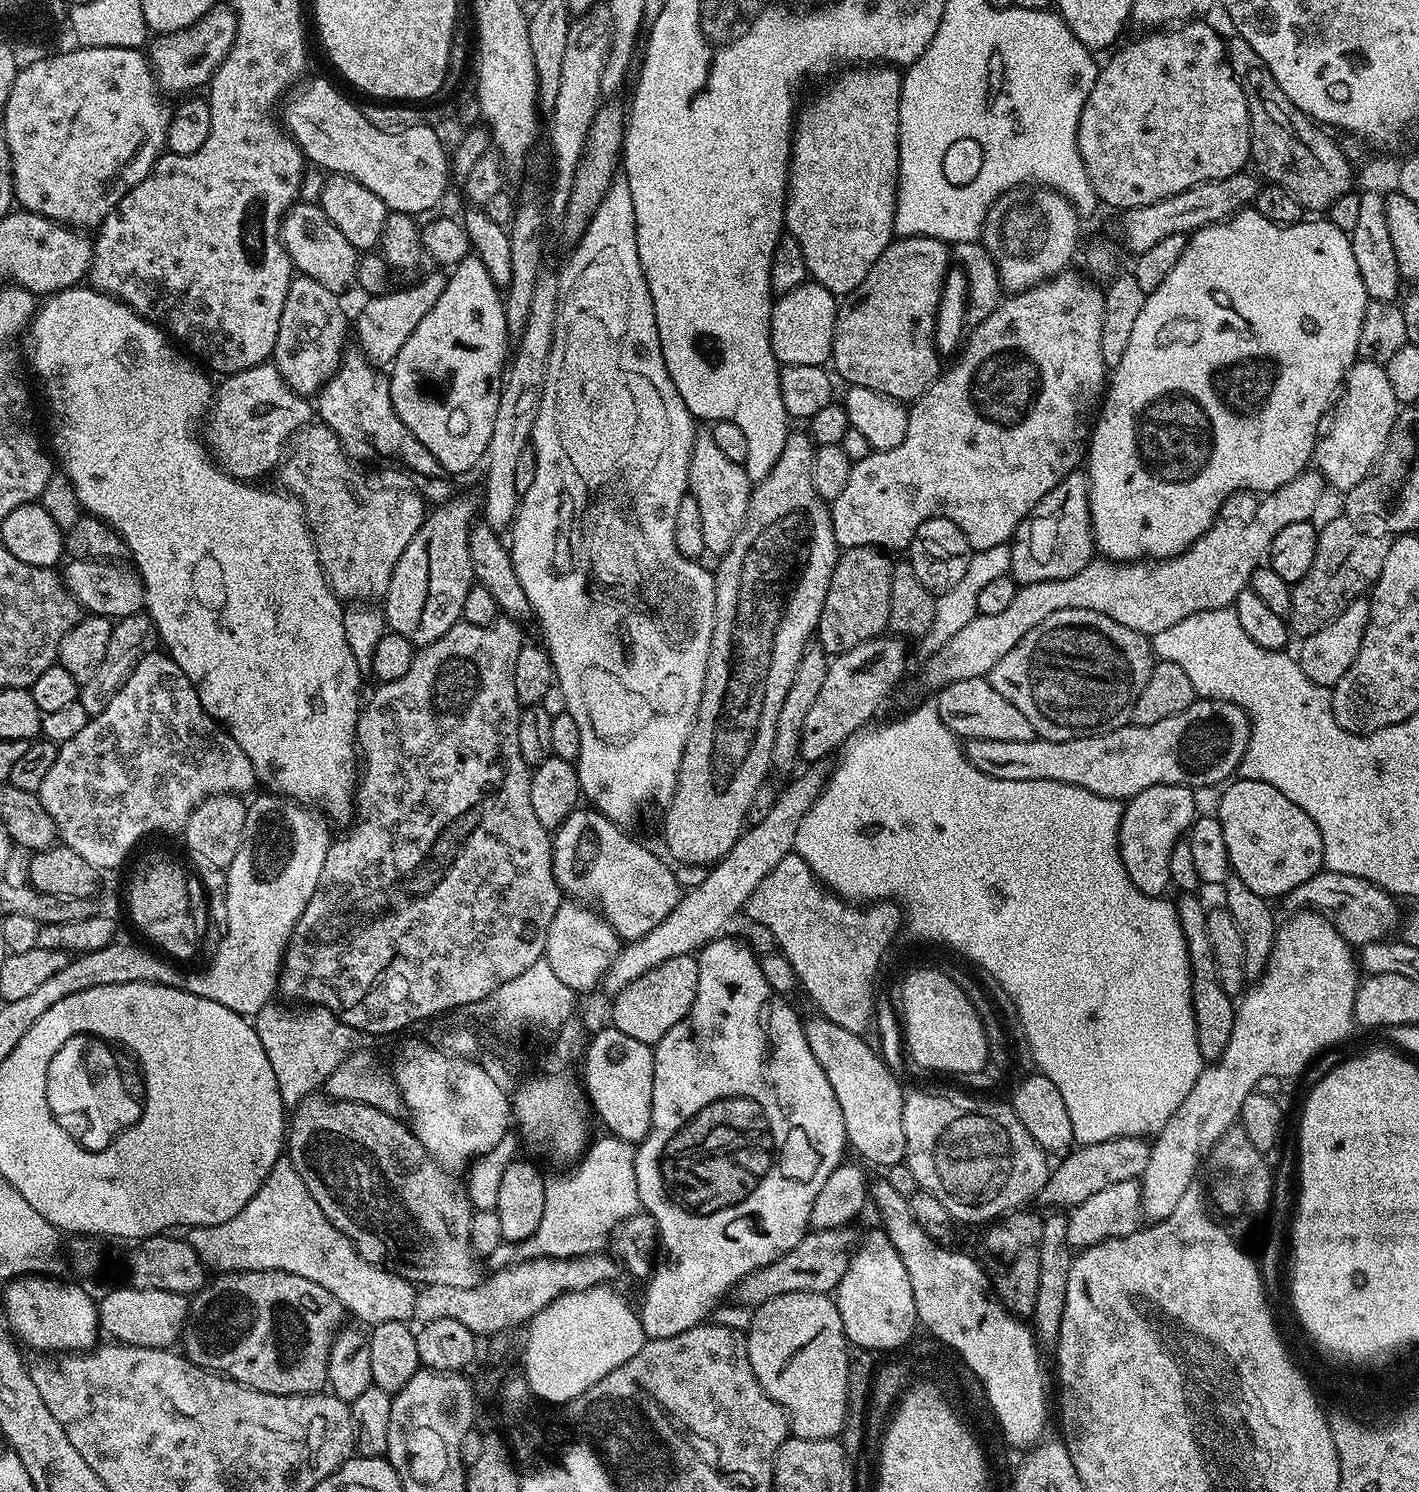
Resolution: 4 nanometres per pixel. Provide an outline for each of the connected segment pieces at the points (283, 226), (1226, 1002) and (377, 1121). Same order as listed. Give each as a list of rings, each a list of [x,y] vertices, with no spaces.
[[[293,204],[280,223],[280,241],[292,260],[293,269],[299,275],[314,278],[314,282],[322,282],[326,290],[344,294],[348,287],[357,283],[358,249],[346,242],[342,230],[326,218],[319,204]]]
[[[1180,894],[1177,897],[1174,900],[1176,917],[1184,935],[1192,975],[1192,1009],[1200,1059],[1204,1062],[1214,1062],[1226,1050],[1226,1042],[1230,1042],[1230,1030],[1234,1030],[1236,1004],[1233,997],[1228,996],[1226,990],[1222,990],[1222,986],[1216,981],[1214,954],[1210,950],[1210,938],[1206,934],[1209,909],[1204,908],[1203,902],[1198,898],[1199,895]]]
[[[324,1094],[308,1095],[302,1100],[291,1113],[290,1127],[286,1132],[286,1156],[291,1160],[292,1165],[299,1172],[299,1176],[306,1183],[310,1190],[311,1197],[318,1204],[319,1209],[326,1214],[331,1224],[340,1232],[351,1238],[352,1244],[358,1250],[364,1260],[372,1263],[381,1263],[383,1256],[388,1250],[396,1249],[398,1257],[406,1262],[405,1277],[419,1285],[434,1284],[444,1286],[458,1286],[462,1289],[475,1288],[478,1284],[476,1280],[476,1255],[470,1242],[470,1222],[472,1221],[473,1207],[468,1198],[465,1189],[451,1177],[449,1171],[446,1171],[432,1159],[427,1150],[418,1142],[417,1138],[411,1132],[411,1129],[397,1117],[390,1116],[377,1107],[369,1104],[359,1104],[357,1100],[334,1100]]]

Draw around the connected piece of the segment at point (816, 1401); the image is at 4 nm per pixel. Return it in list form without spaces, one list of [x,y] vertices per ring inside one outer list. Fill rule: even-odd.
[[[819,1292],[818,1294],[778,1294],[778,1298],[770,1298],[770,1302],[755,1305],[753,1312],[756,1313],[752,1316],[752,1325],[748,1328],[748,1336],[746,1332],[746,1347],[750,1370],[754,1372],[754,1378],[758,1382],[761,1391],[784,1409],[792,1436],[806,1438],[807,1440],[837,1439],[841,1435],[839,1432],[843,1430],[844,1423],[848,1420],[848,1351],[850,1351],[850,1345],[848,1339],[844,1337],[842,1318],[838,1314],[835,1299],[826,1292]]]

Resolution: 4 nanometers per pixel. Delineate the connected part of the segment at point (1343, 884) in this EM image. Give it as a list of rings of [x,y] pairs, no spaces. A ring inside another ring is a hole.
[[[1327,870],[1320,871],[1314,878],[1302,882],[1302,886],[1287,892],[1282,904],[1288,914],[1305,910],[1320,912],[1336,927],[1338,934],[1342,934],[1344,941],[1353,946],[1389,939],[1402,920],[1402,912],[1400,916],[1400,908],[1396,905],[1399,904],[1397,897],[1391,892],[1362,878]]]

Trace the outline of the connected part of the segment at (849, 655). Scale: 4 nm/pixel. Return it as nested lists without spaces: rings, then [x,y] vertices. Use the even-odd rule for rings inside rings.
[[[881,634],[829,659],[822,690],[818,690],[800,731],[798,756],[801,761],[822,762],[820,760],[835,748],[843,749],[869,723],[867,720],[883,706],[892,687],[904,676],[904,667],[908,664],[904,644],[905,641],[895,635]]]

